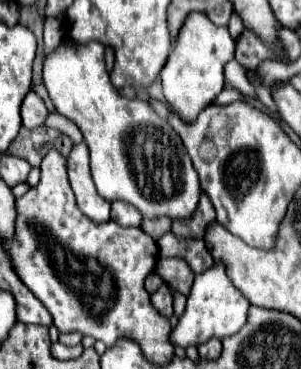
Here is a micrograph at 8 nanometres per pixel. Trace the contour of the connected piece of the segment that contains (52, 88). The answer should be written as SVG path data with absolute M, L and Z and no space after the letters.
M61 37L57 49L45 55L43 81L55 109L81 129L91 149L91 175L101 197L127 201L151 219L159 215L185 219L195 211L201 193L199 177L179 135L147 101L127 99L111 85L101 43L77 45Z

